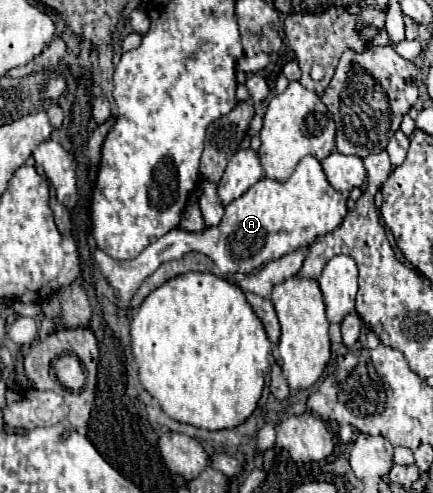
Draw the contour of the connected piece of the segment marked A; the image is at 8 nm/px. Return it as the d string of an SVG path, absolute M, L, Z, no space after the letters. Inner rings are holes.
M305 156L293 176L285 182L277 182L273 178L261 178L255 186L251 186L243 196L235 198L227 204L225 216L217 228L207 228L203 234L189 234L185 230L171 230L167 236L159 238L157 242L149 244L143 254L131 260L115 260L105 252L97 250L95 260L115 288L117 300L123 310L129 308L129 302L141 282L159 268L159 264L167 260L181 258L185 252L203 252L207 254L215 266L219 268L221 276L243 272L249 274L255 268L265 266L271 260L281 258L301 246L309 246L315 236L331 232L335 226L341 224L347 212L347 200L341 192L337 192L325 178L323 168L317 158Z

